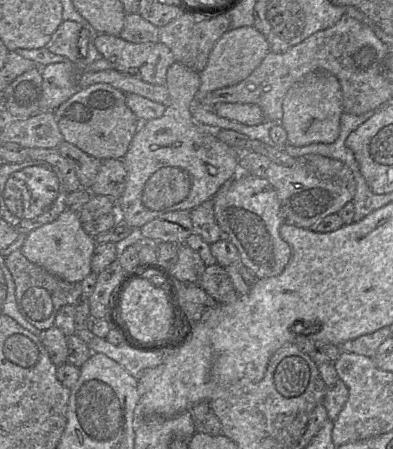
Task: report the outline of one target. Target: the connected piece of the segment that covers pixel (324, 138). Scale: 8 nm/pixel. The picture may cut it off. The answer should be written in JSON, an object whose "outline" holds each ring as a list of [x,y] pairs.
{"outline":[[[313,70],[297,80],[283,99],[281,124],[287,132],[287,143],[301,147],[313,143],[331,144],[340,132],[343,95],[338,79],[326,70]]]}

